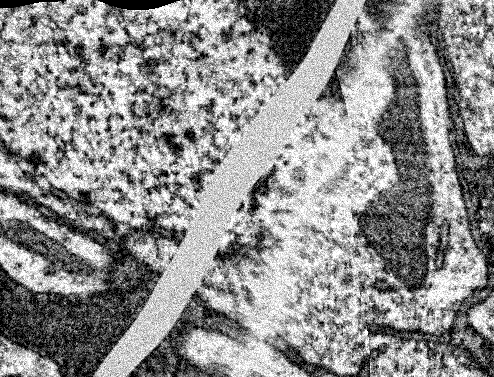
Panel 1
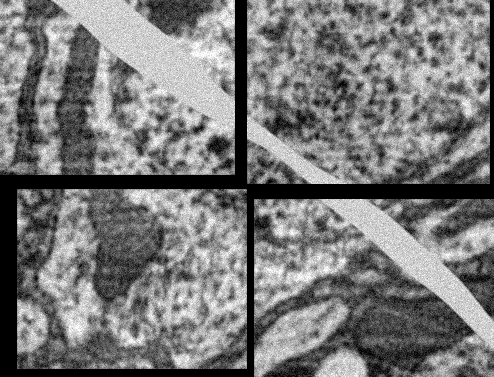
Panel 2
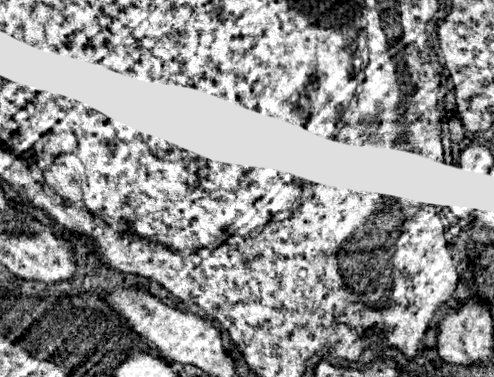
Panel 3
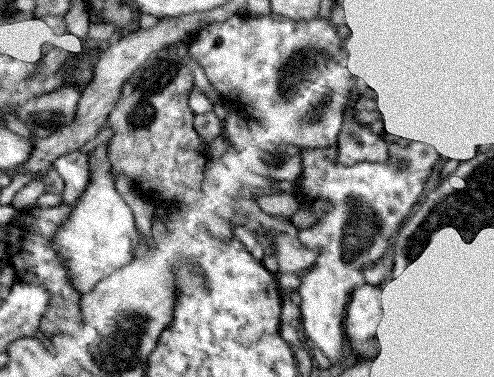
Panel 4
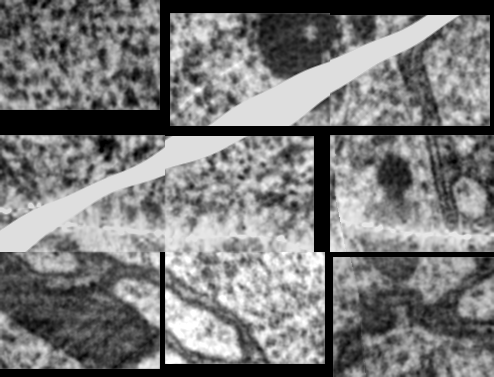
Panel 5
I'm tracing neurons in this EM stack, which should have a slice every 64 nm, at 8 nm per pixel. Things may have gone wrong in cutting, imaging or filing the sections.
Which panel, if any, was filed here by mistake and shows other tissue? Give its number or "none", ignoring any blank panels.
4

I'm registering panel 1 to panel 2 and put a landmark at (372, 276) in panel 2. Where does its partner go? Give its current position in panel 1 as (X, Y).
(109, 278)

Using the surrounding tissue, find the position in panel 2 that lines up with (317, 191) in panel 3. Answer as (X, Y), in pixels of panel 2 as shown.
(148, 167)

